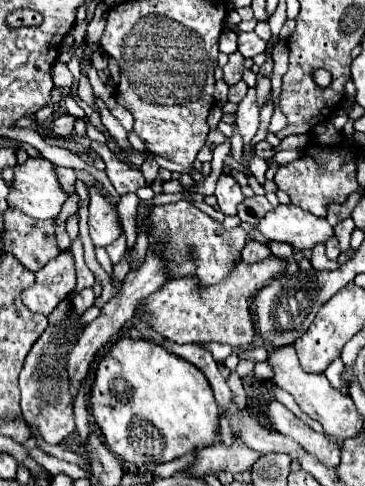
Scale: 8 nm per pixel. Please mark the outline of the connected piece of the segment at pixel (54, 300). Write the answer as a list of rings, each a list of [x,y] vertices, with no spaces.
[[[70,251],[60,253],[46,263],[38,273],[32,287],[24,289],[20,301],[32,311],[50,315],[60,301],[64,301],[76,289],[76,271]]]

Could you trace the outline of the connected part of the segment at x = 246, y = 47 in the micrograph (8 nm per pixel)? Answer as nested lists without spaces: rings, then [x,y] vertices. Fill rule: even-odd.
[[[238,33],[238,51],[242,57],[256,57],[266,51],[266,41],[262,41],[256,33]]]

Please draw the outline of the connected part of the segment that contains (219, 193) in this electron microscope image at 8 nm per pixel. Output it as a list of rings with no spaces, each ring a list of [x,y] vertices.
[[[222,175],[220,177],[214,195],[216,195],[218,205],[220,205],[220,211],[224,215],[236,215],[236,207],[244,201],[244,195],[240,191],[240,185],[230,175]]]

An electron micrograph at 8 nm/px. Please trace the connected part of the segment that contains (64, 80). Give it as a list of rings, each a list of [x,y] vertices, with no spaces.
[[[56,63],[52,69],[52,77],[54,77],[54,83],[60,87],[70,87],[72,83],[72,73],[66,63]]]

